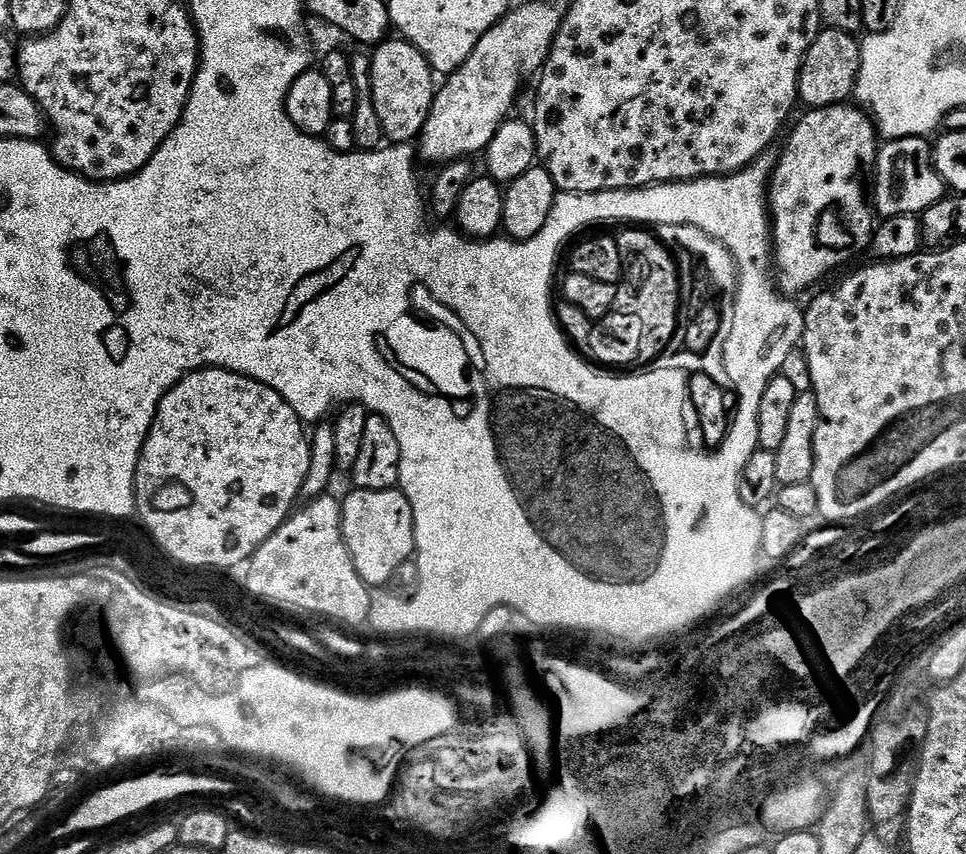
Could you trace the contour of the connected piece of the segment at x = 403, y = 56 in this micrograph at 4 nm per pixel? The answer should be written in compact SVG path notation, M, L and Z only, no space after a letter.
M403 38L392 39L385 39L375 45L373 52L376 53L371 53L370 56L372 62L370 83L374 110L378 110L378 122L382 122L385 141L394 144L412 144L426 126L426 118L430 118L438 80L426 58L413 44Z

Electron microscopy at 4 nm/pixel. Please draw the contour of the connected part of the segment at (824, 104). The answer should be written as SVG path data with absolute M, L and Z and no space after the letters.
M825 27L814 38L800 67L798 100L805 109L829 108L843 104L856 88L856 79L862 76L862 44L853 33Z

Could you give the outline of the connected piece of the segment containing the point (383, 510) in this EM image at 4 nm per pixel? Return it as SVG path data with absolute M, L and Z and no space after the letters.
M356 488L340 505L342 534L348 547L358 578L369 589L383 589L391 585L395 572L403 563L411 561L416 551L414 510L404 493L390 490L362 490Z

